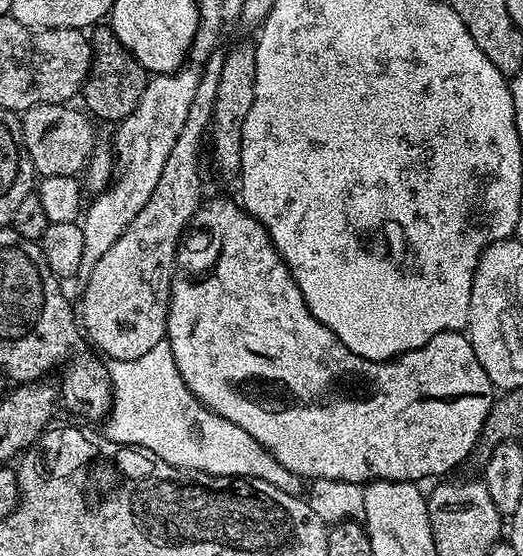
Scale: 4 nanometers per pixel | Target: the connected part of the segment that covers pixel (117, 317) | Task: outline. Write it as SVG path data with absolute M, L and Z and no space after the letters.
M217 51L213 52L209 60L205 61L204 71L198 77L192 106L188 106L188 118L184 118L184 130L180 130L180 134L176 138L176 146L172 146L172 154L168 154L168 162L164 162L164 171L160 174L160 182L156 182L156 190L152 190L152 198L148 198L148 202L144 204L144 210L140 210L140 214L136 214L136 218L132 218L132 222L124 230L124 234L120 234L120 238L100 258L100 262L96 262L89 269L90 278L87 280L86 290L82 294L80 324L89 343L103 357L110 360L140 358L140 354L148 354L148 350L152 350L152 346L166 340L170 291L178 267L178 247L182 245L182 236L186 232L186 227L190 225L191 218L204 202L204 195L202 196L202 144L204 148L204 137L207 135L210 119L214 113L216 86L220 82L222 57L223 53Z

